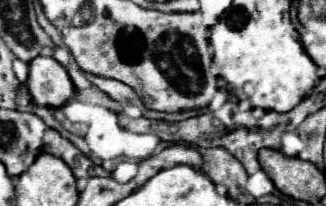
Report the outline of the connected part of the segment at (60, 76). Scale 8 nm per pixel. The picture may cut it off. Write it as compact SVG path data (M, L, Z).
M38 56L28 64L28 80L22 84L32 104L60 108L74 96L74 84L52 56Z

